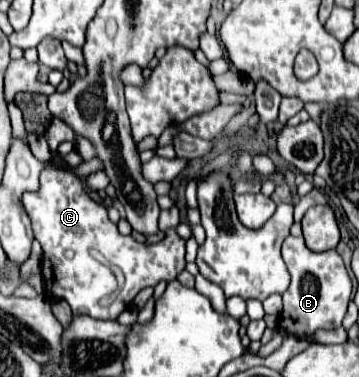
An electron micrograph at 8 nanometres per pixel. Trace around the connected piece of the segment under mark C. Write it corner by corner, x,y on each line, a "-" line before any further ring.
47,165
35,193
23,193
23,207
31,219
33,235
43,247
41,275
45,293
69,303
73,315
115,321
131,307
135,295
159,281
173,281
185,269
185,241
169,229
159,243
141,245
123,237
107,217
103,205
95,203
71,171

